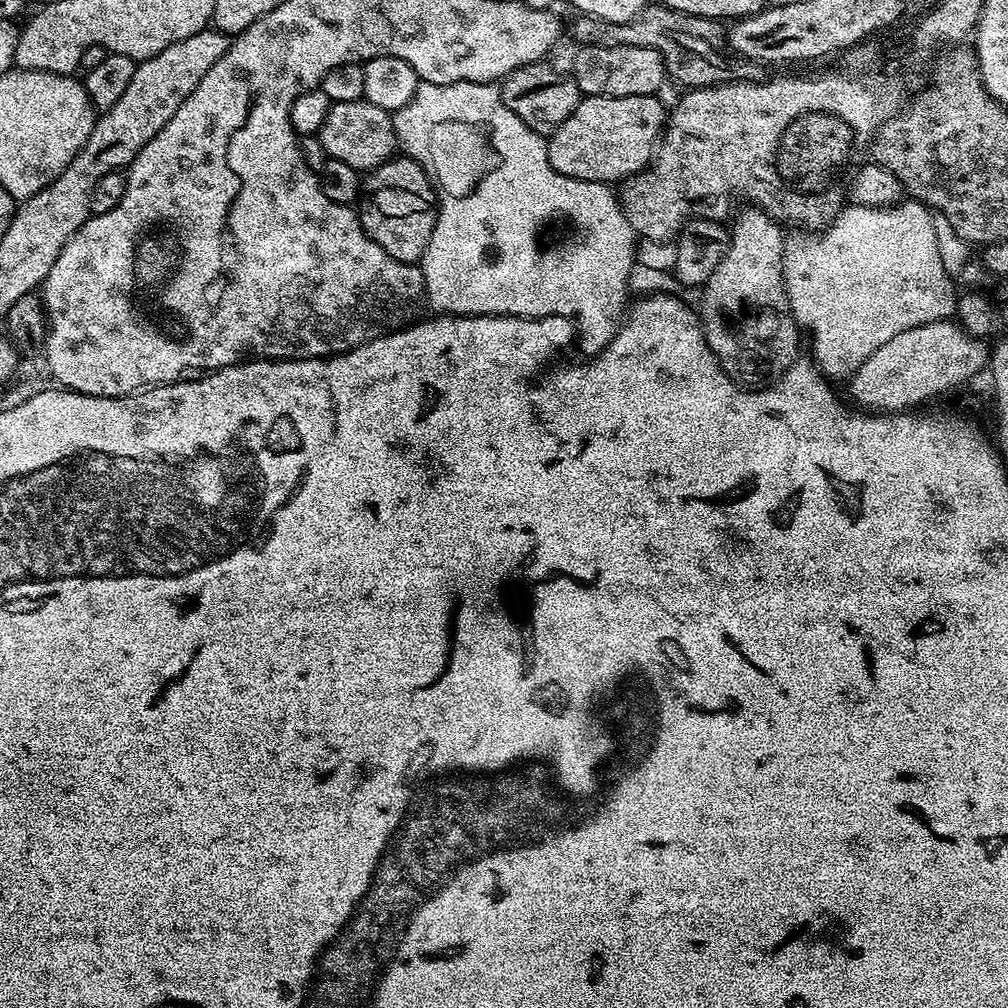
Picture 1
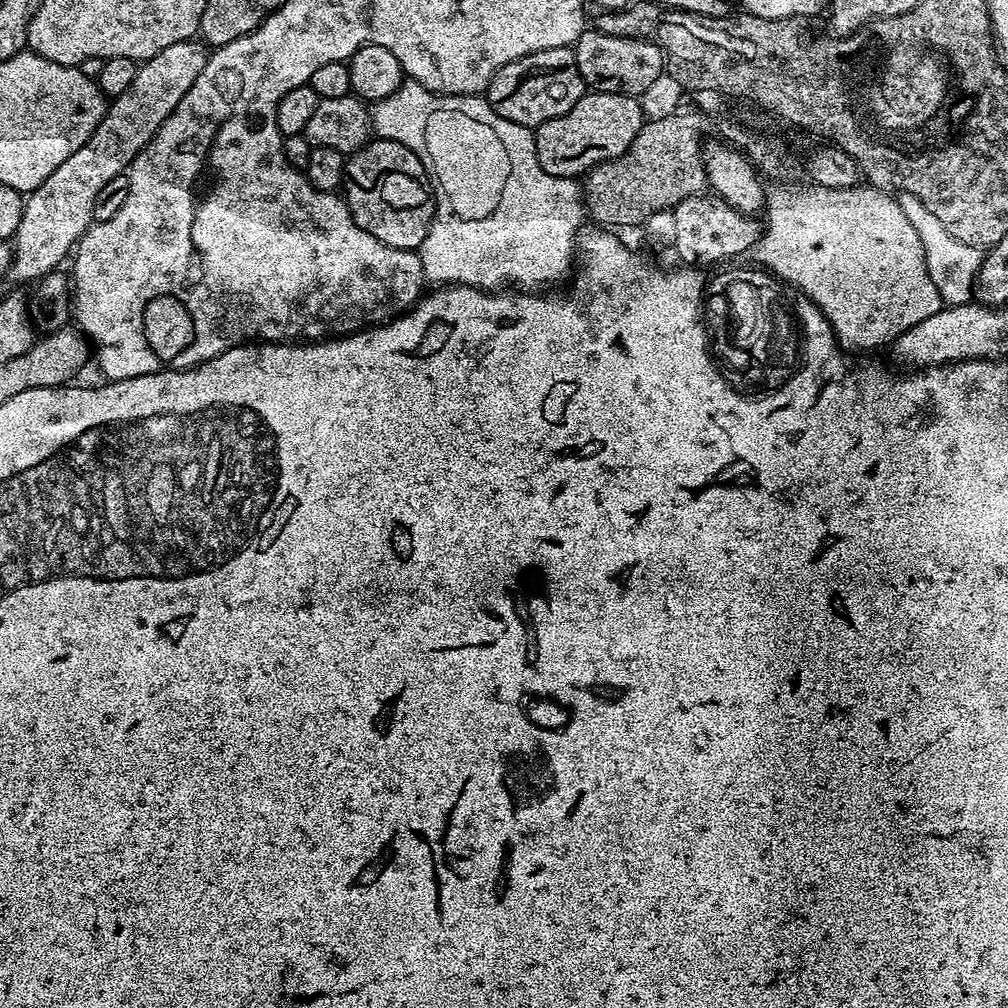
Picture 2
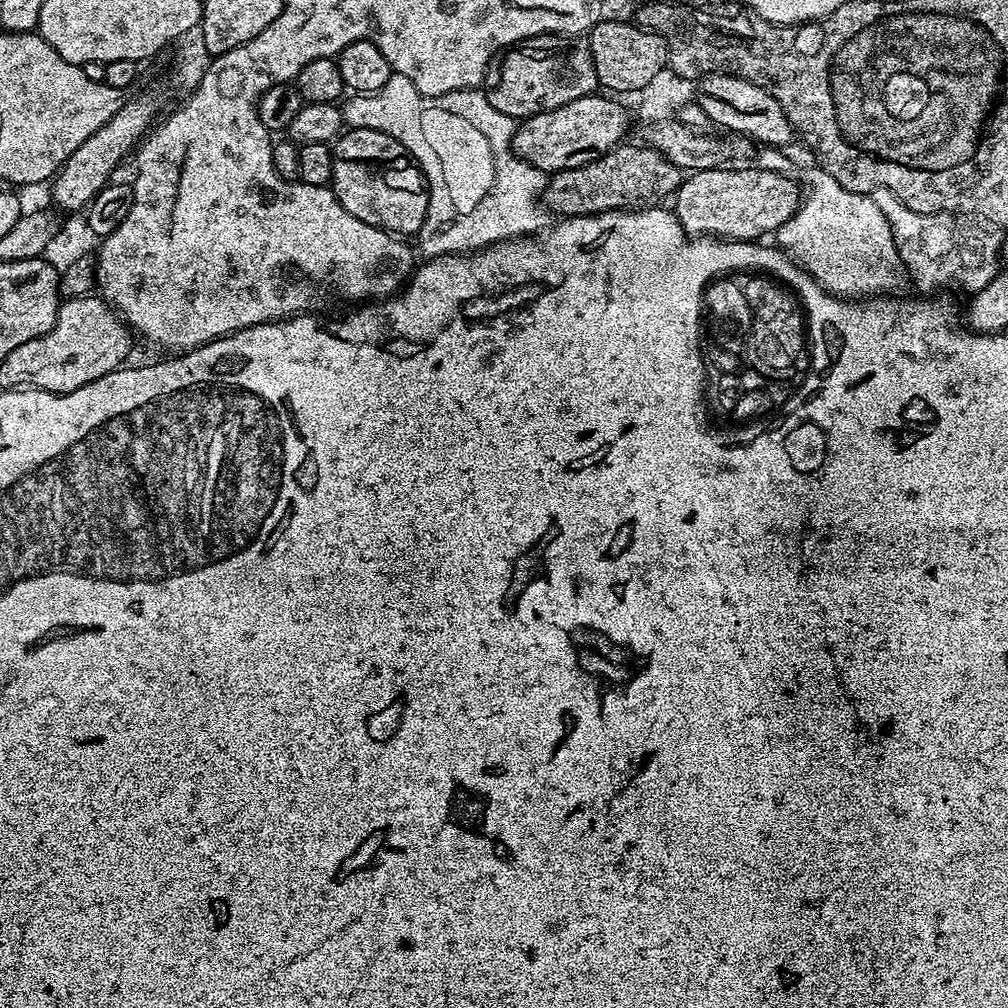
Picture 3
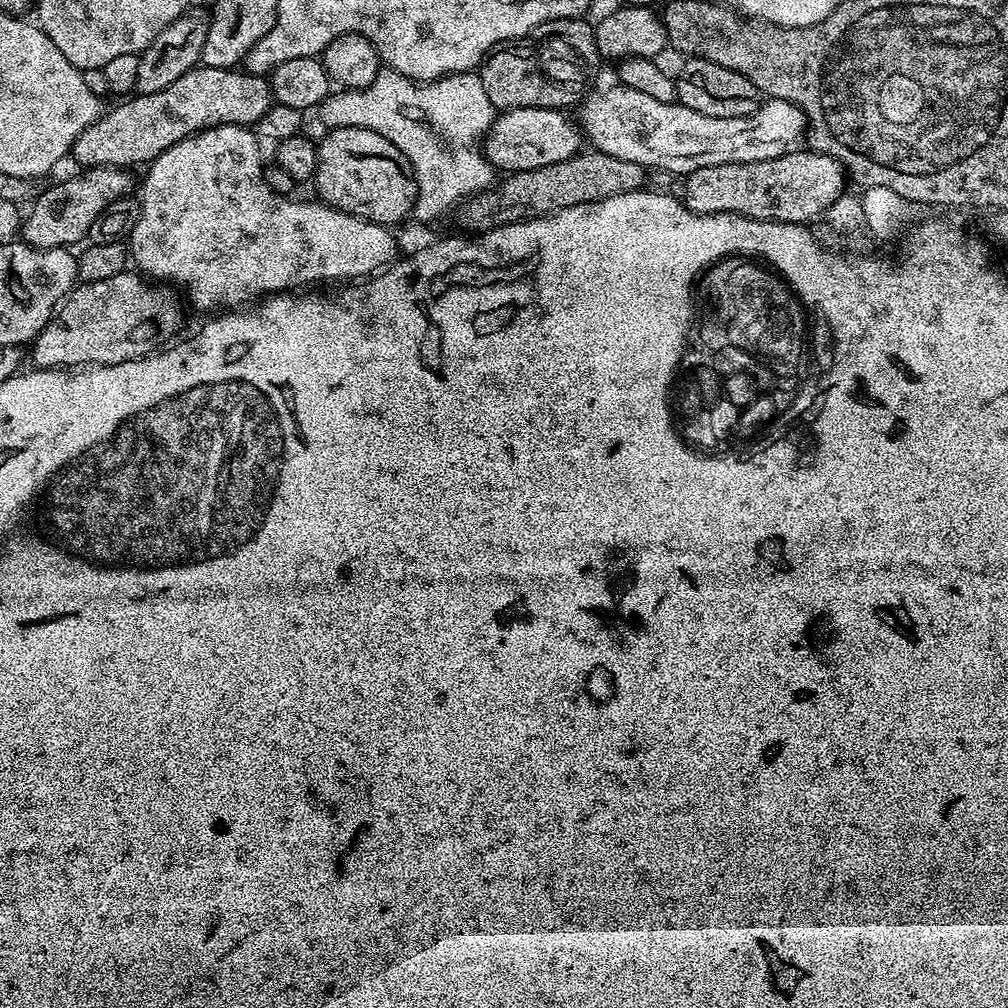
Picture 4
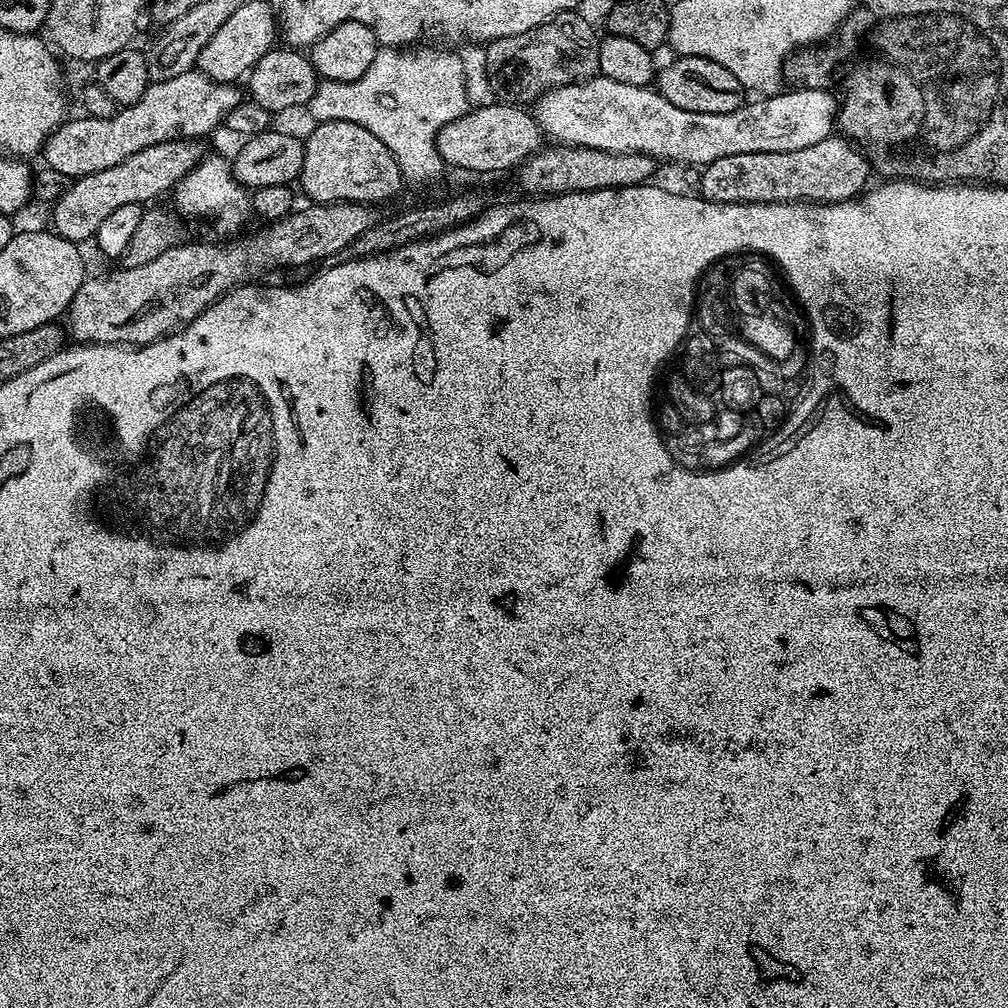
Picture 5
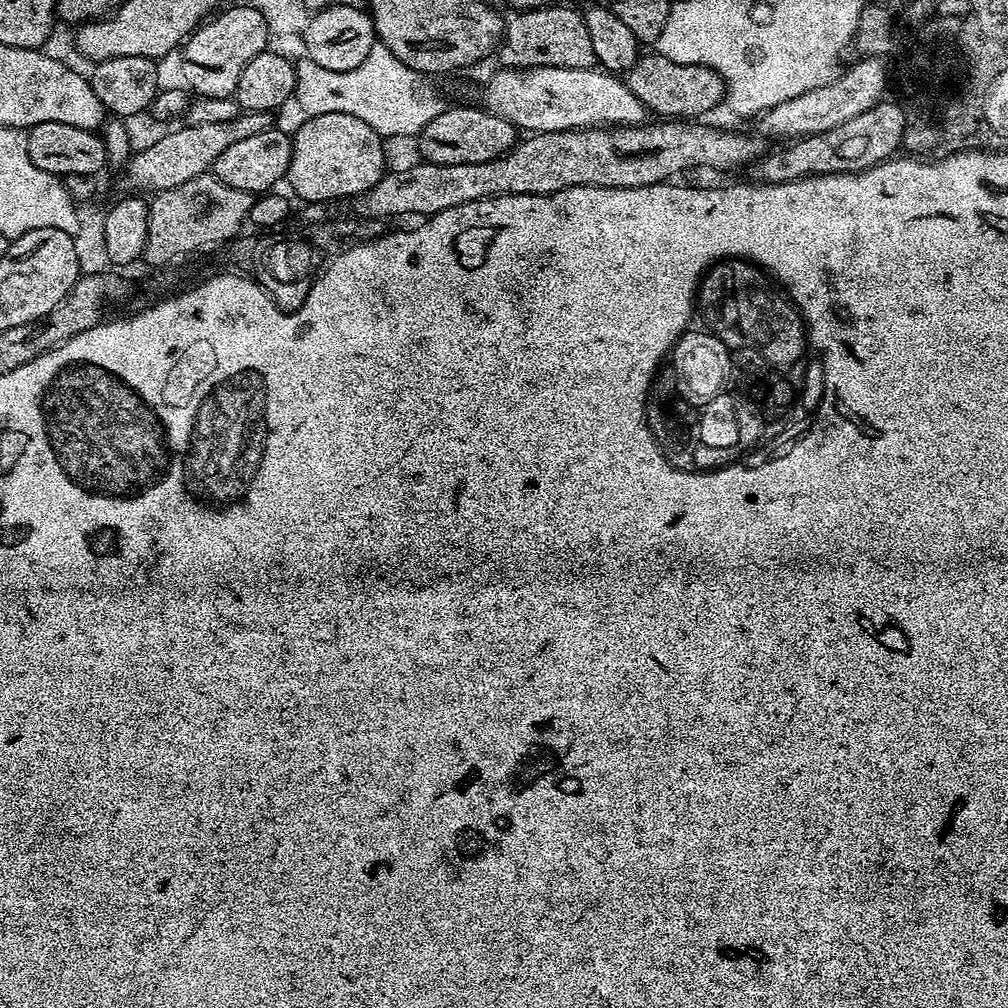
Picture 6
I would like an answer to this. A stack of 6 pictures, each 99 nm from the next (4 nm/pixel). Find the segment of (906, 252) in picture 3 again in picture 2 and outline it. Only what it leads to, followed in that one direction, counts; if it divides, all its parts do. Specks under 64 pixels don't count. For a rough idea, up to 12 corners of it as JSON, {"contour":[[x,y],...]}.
{"contour":[[920,198],[896,199],[943,303],[969,303],[983,249],[958,242]]}

